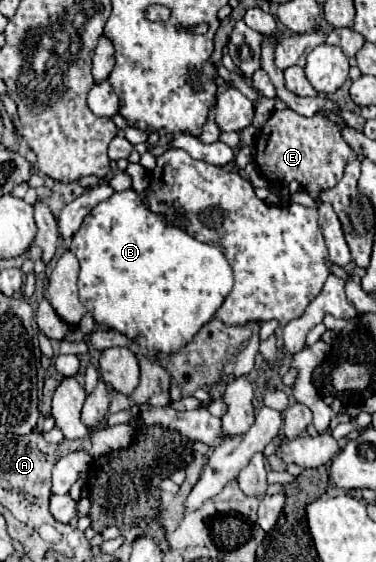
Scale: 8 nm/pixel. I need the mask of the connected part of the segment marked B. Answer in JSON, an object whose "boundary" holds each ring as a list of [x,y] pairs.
{"boundary":[[[127,188],[115,192],[111,198],[99,202],[83,220],[73,236],[71,248],[81,264],[79,272],[79,300],[99,326],[107,326],[125,334],[137,344],[139,352],[147,358],[157,354],[175,354],[205,326],[233,288],[233,270],[215,244],[199,242],[183,228],[169,224],[163,214],[151,212],[143,198]]]}

